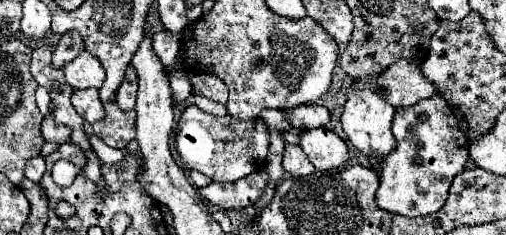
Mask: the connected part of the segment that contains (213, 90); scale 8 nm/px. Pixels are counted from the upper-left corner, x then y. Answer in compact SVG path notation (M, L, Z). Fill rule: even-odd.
M192 73L190 75L190 83L192 83L192 89L196 93L200 93L200 95L204 95L208 99L214 99L218 103L226 103L228 87L216 75L210 75L210 73Z

